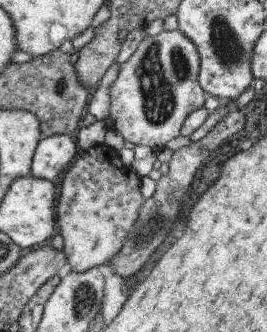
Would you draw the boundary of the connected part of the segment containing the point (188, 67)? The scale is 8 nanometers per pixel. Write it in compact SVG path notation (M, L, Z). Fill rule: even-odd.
M178 29L161 31L153 37L147 37L139 43L135 53L118 67L119 75L109 89L111 95L110 114L107 119L108 127L119 131L128 146L141 145L160 151L165 145L181 135L180 130L187 117L197 109L204 107L207 95L198 82L199 52L195 43L185 37Z

